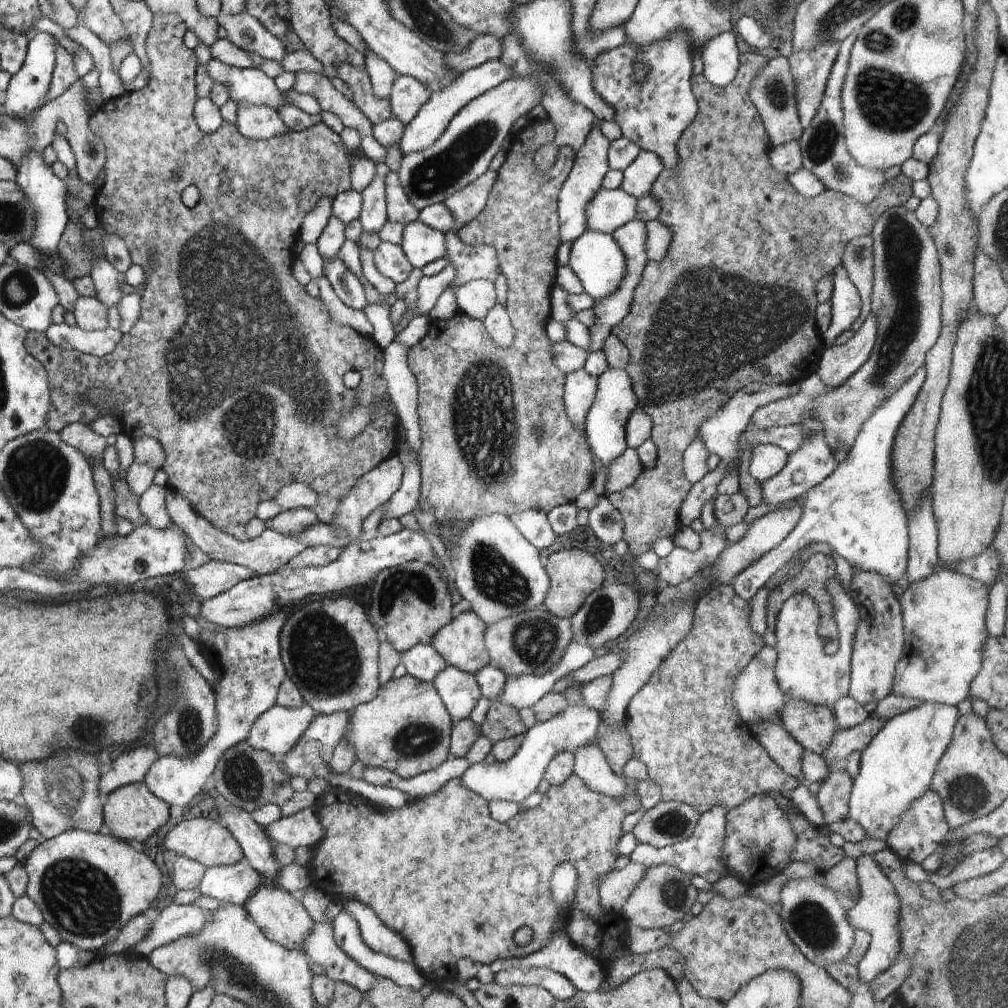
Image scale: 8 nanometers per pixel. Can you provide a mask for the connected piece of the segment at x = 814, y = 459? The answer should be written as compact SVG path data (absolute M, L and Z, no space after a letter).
M806 418L800 426L806 428L806 434L808 434L804 444L798 450L788 454L786 466L784 466L781 472L778 472L773 478L760 483L762 503L764 504L776 506L776 504L782 504L782 502L796 500L798 496L802 496L808 490L821 484L839 466L836 460L834 460L834 456L832 456L832 451L826 444L826 436L824 436L824 428L822 428L820 420L808 420Z

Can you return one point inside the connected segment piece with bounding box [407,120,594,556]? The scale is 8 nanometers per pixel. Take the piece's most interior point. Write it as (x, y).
(496, 438)

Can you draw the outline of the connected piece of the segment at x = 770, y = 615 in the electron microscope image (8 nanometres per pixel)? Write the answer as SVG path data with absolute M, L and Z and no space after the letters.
M821 552L812 553L806 560L802 561L802 568L794 576L783 580L783 583L780 583L769 594L765 606L767 610L767 629L775 632L781 605L784 604L785 600L788 600L788 597L791 597L796 593L808 593L815 600L820 611L818 636L820 640L822 640L822 638L824 638L824 640L828 640L826 644L822 644L822 649L828 655L835 653L839 648L839 632L835 621L833 600L827 588L828 583L836 578L837 572L833 558Z

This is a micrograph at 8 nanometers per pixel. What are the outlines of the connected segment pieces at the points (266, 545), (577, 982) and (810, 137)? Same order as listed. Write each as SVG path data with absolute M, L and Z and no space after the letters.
M168 486L166 489L166 511L172 523L183 534L186 534L192 545L202 550L211 560L243 565L252 573L256 572L259 575L268 575L282 568L282 566L286 566L290 560L302 553L306 548L328 545L344 549L351 544L351 540L343 537L342 532L338 529L319 521L310 526L305 532L295 536L285 536L271 529L265 529L257 538L240 541L217 530L210 522L207 522L192 509L192 506L182 494L170 490Z
M559 929L550 940L550 943L538 953L530 954L522 959L499 959L489 967L491 972L497 973L511 969L544 968L551 972L564 976L576 989L584 992L594 992L600 989L603 980L603 967L599 961L591 958L586 952L577 948L565 934L563 929Z
M853 33L840 43L840 50L834 66L832 66L830 77L826 82L818 112L816 112L812 124L806 130L803 130L799 142L804 165L803 169L812 172L826 186L827 190L834 190L841 194L852 196L860 204L870 204L882 192L885 172L874 170L874 168L862 168L848 154L846 144L844 144L844 124L842 106L840 106L840 90L842 90L842 84L844 84L844 78L846 78L850 63L850 52L852 52L852 46L856 38L857 33Z

